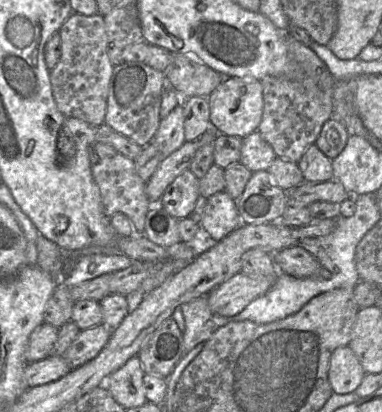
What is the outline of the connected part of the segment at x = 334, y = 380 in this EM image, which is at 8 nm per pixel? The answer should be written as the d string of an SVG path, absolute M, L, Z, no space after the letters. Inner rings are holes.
M346 345L336 348L329 362L328 380L333 393L354 392L365 376L365 372L351 348Z

